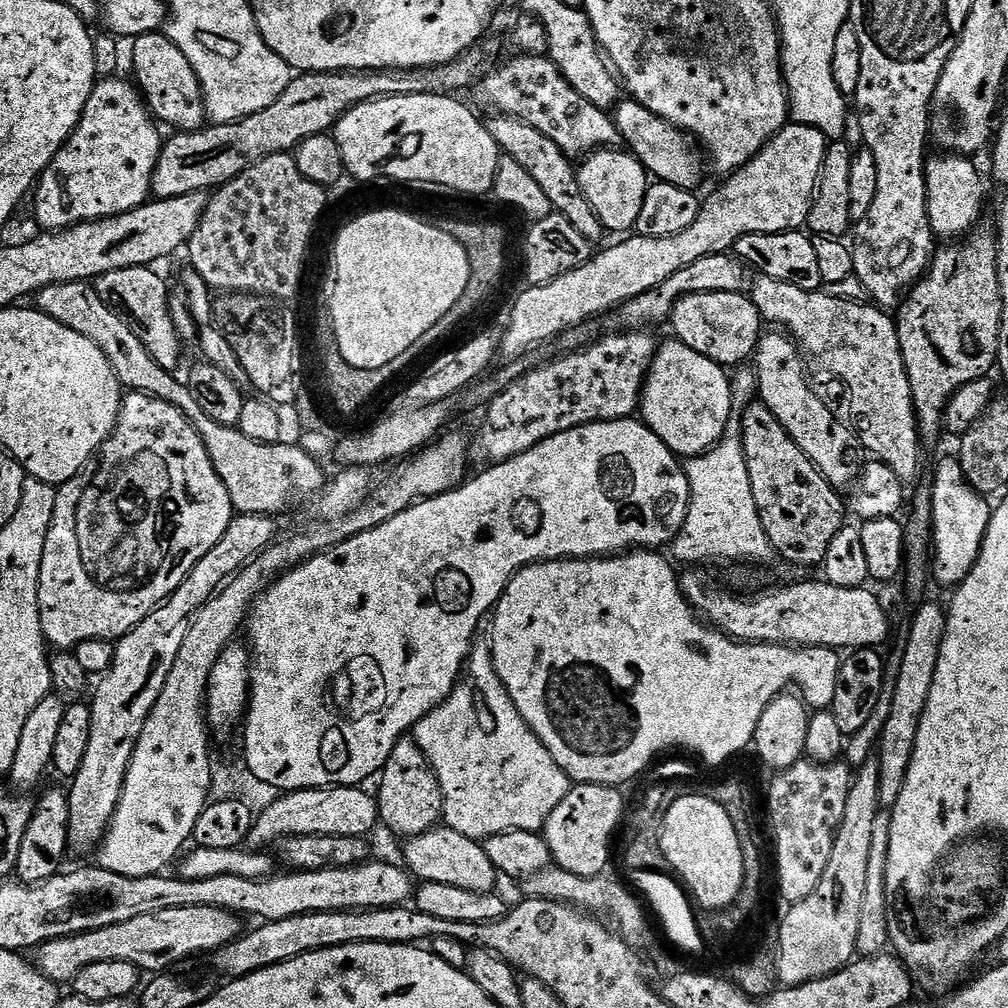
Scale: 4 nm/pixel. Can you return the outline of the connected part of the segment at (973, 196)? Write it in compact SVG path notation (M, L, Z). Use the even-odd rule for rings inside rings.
M936 154L924 165L926 202L933 237L952 242L967 237L981 223L980 207L984 204L984 180L969 157L959 154Z

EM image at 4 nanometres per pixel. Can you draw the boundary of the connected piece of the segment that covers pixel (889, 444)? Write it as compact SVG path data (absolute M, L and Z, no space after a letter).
M757 275L752 281L750 295L758 306L761 321L770 323L783 330L796 341L805 353L813 352L816 356L824 356L832 372L840 376L842 383L848 387L852 395L852 408L864 419L868 429L862 432L862 443L875 459L882 461L906 486L920 476L924 468L924 448L920 427L916 424L916 411L910 390L910 378L906 374L906 362L902 358L902 346L898 338L896 321L887 311L881 310L871 302L859 304L856 300L843 300L840 296L831 296L831 291L807 292L798 290L798 286L790 286L790 282L778 282L774 278Z

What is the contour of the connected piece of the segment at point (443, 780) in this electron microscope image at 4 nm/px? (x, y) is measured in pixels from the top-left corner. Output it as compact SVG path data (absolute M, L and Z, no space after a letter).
M491 615L484 616L482 622L478 622L476 639L472 641L467 663L454 691L434 711L418 721L410 736L422 754L426 754L440 783L444 799L443 823L471 840L483 842L494 834L514 830L540 832L546 818L554 814L558 802L562 802L574 786L562 766L554 762L550 750L546 750L534 730L530 730L522 714L518 714L518 706L514 706L506 686L502 686L498 670L494 670Z

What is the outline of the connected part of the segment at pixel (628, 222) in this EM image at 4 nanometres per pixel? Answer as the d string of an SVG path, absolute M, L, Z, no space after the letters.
M597 150L583 157L576 177L582 186L582 194L586 194L594 214L607 231L609 228L612 232L620 232L616 234L628 234L635 229L638 214L642 211L642 201L646 198L650 177L631 152Z

